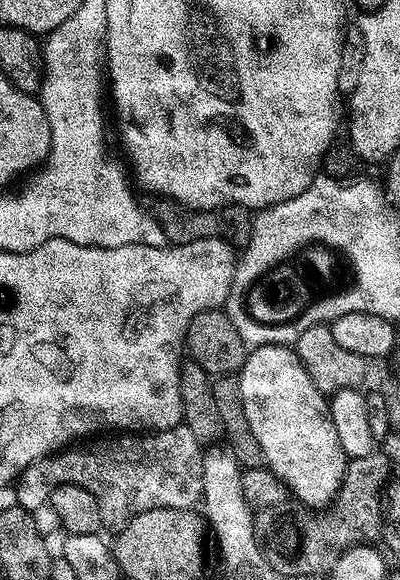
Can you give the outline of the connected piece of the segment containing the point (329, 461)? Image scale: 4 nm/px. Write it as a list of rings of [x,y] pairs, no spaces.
[[[284,343],[252,348],[239,372],[239,389],[243,397],[243,413],[247,413],[247,425],[251,425],[255,441],[259,441],[259,449],[265,458],[264,466],[284,480],[296,502],[312,509],[321,509],[332,503],[341,487],[347,460],[335,433],[335,421],[331,421],[326,392],[319,390],[315,381],[311,381],[296,350]]]

